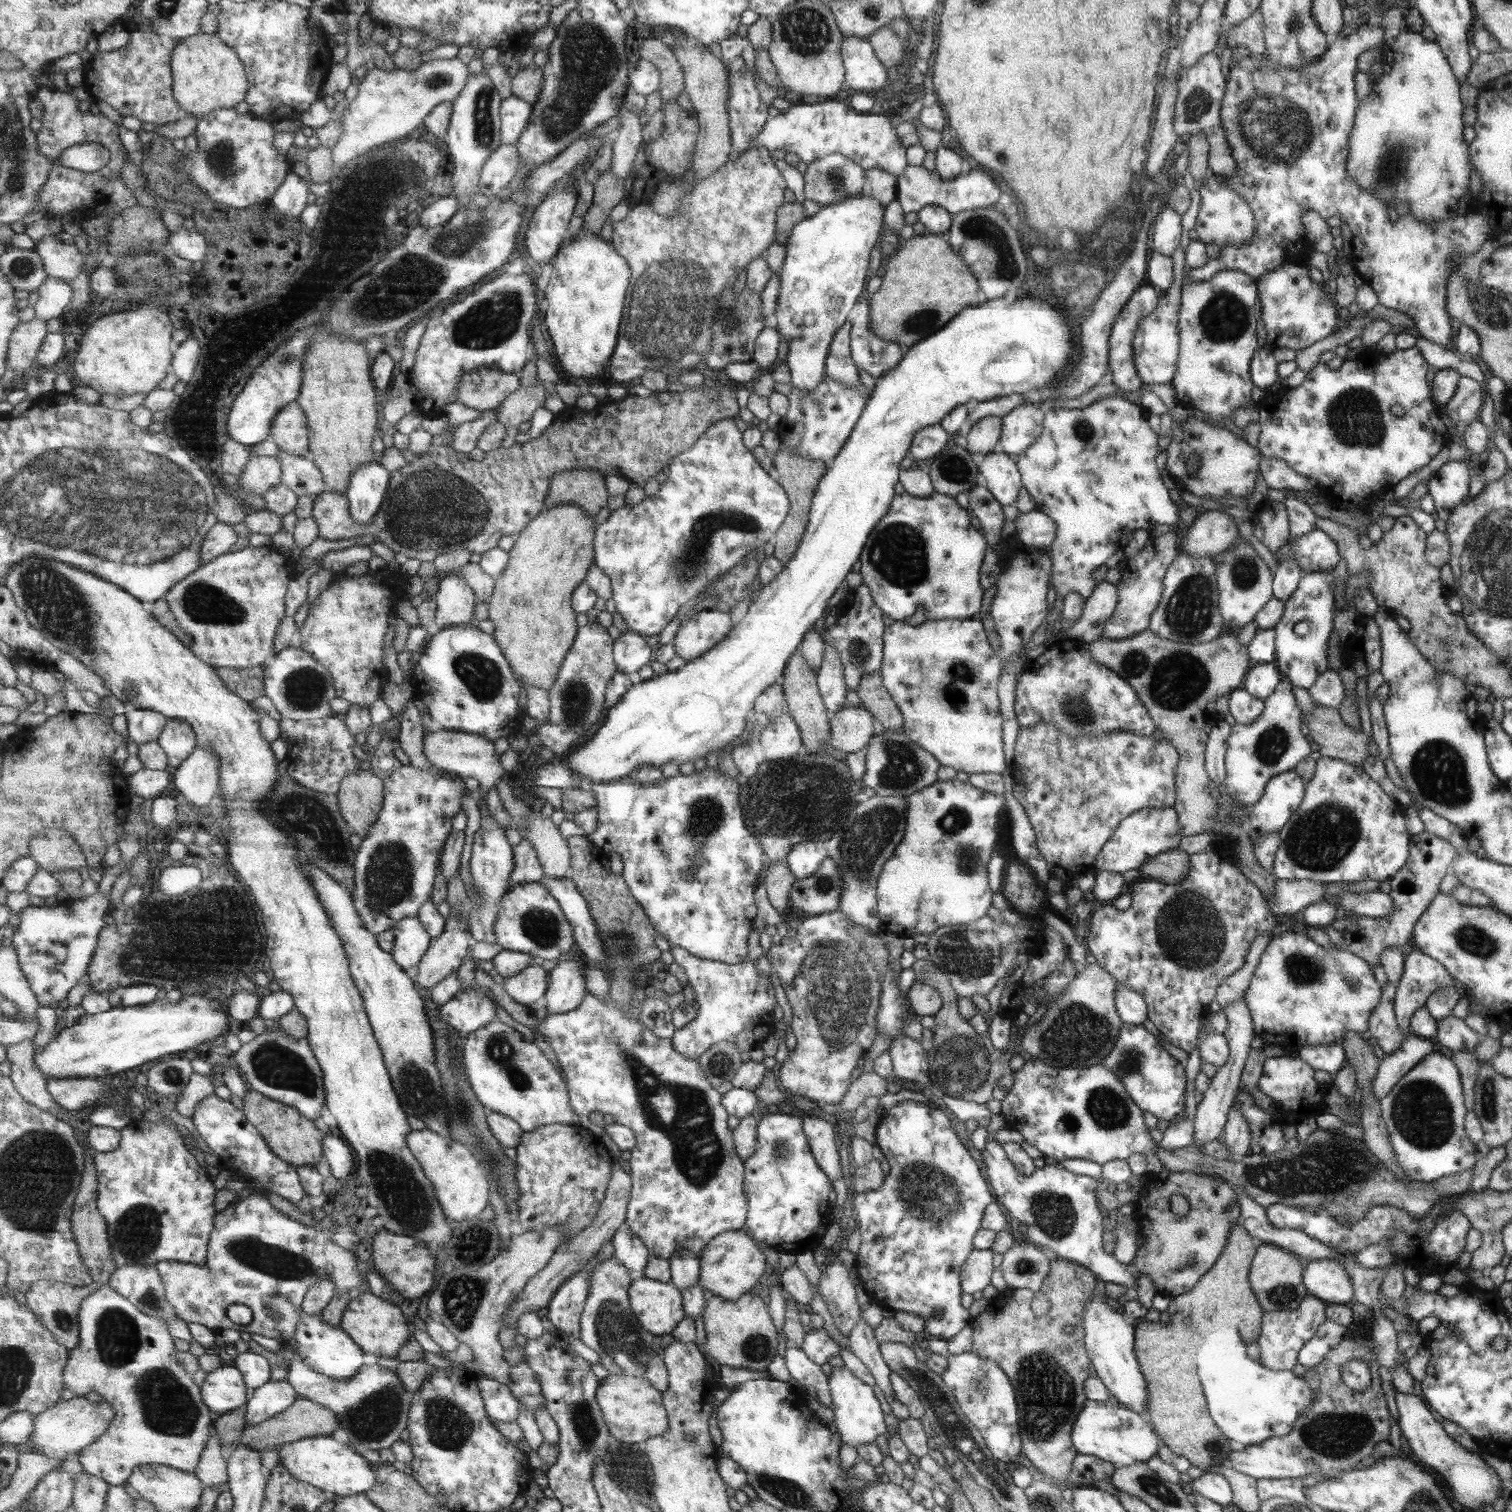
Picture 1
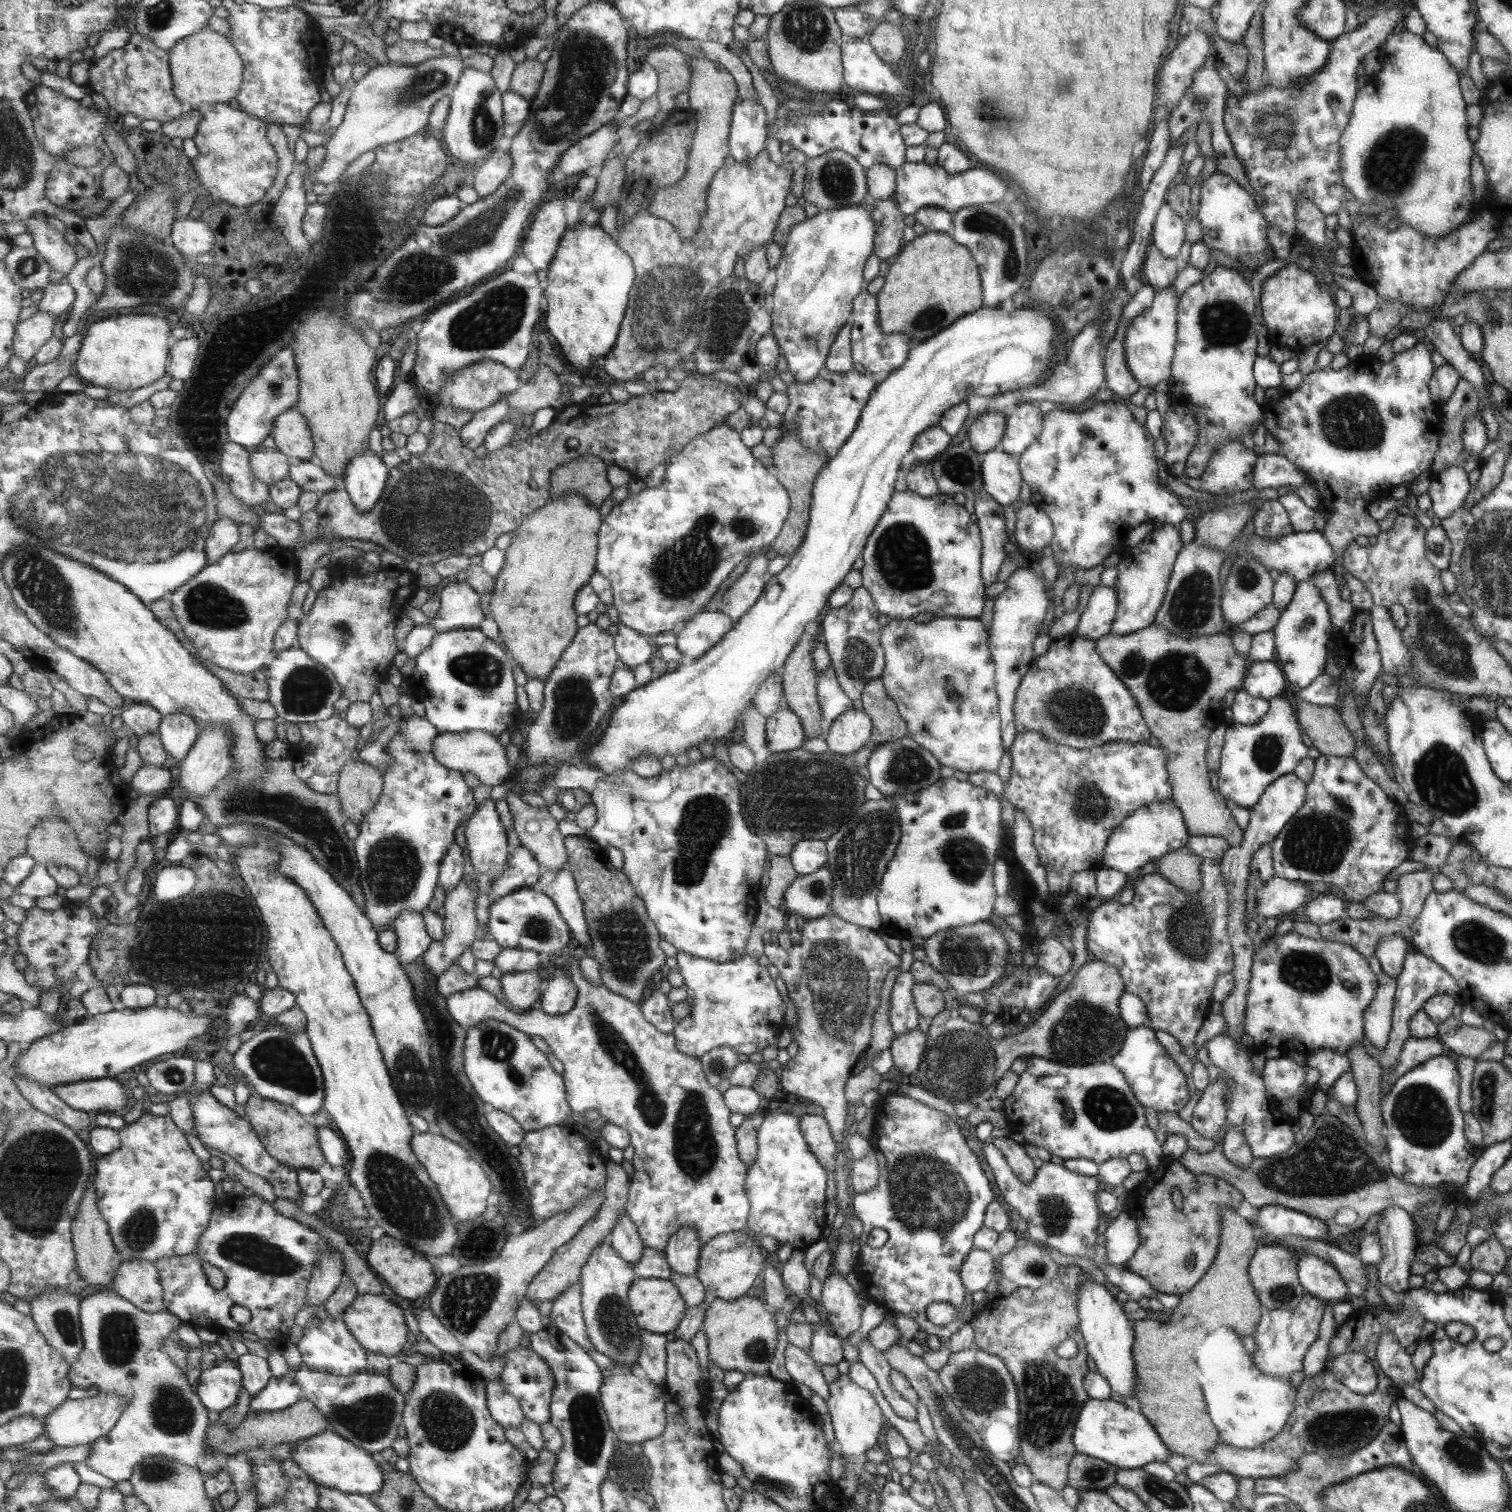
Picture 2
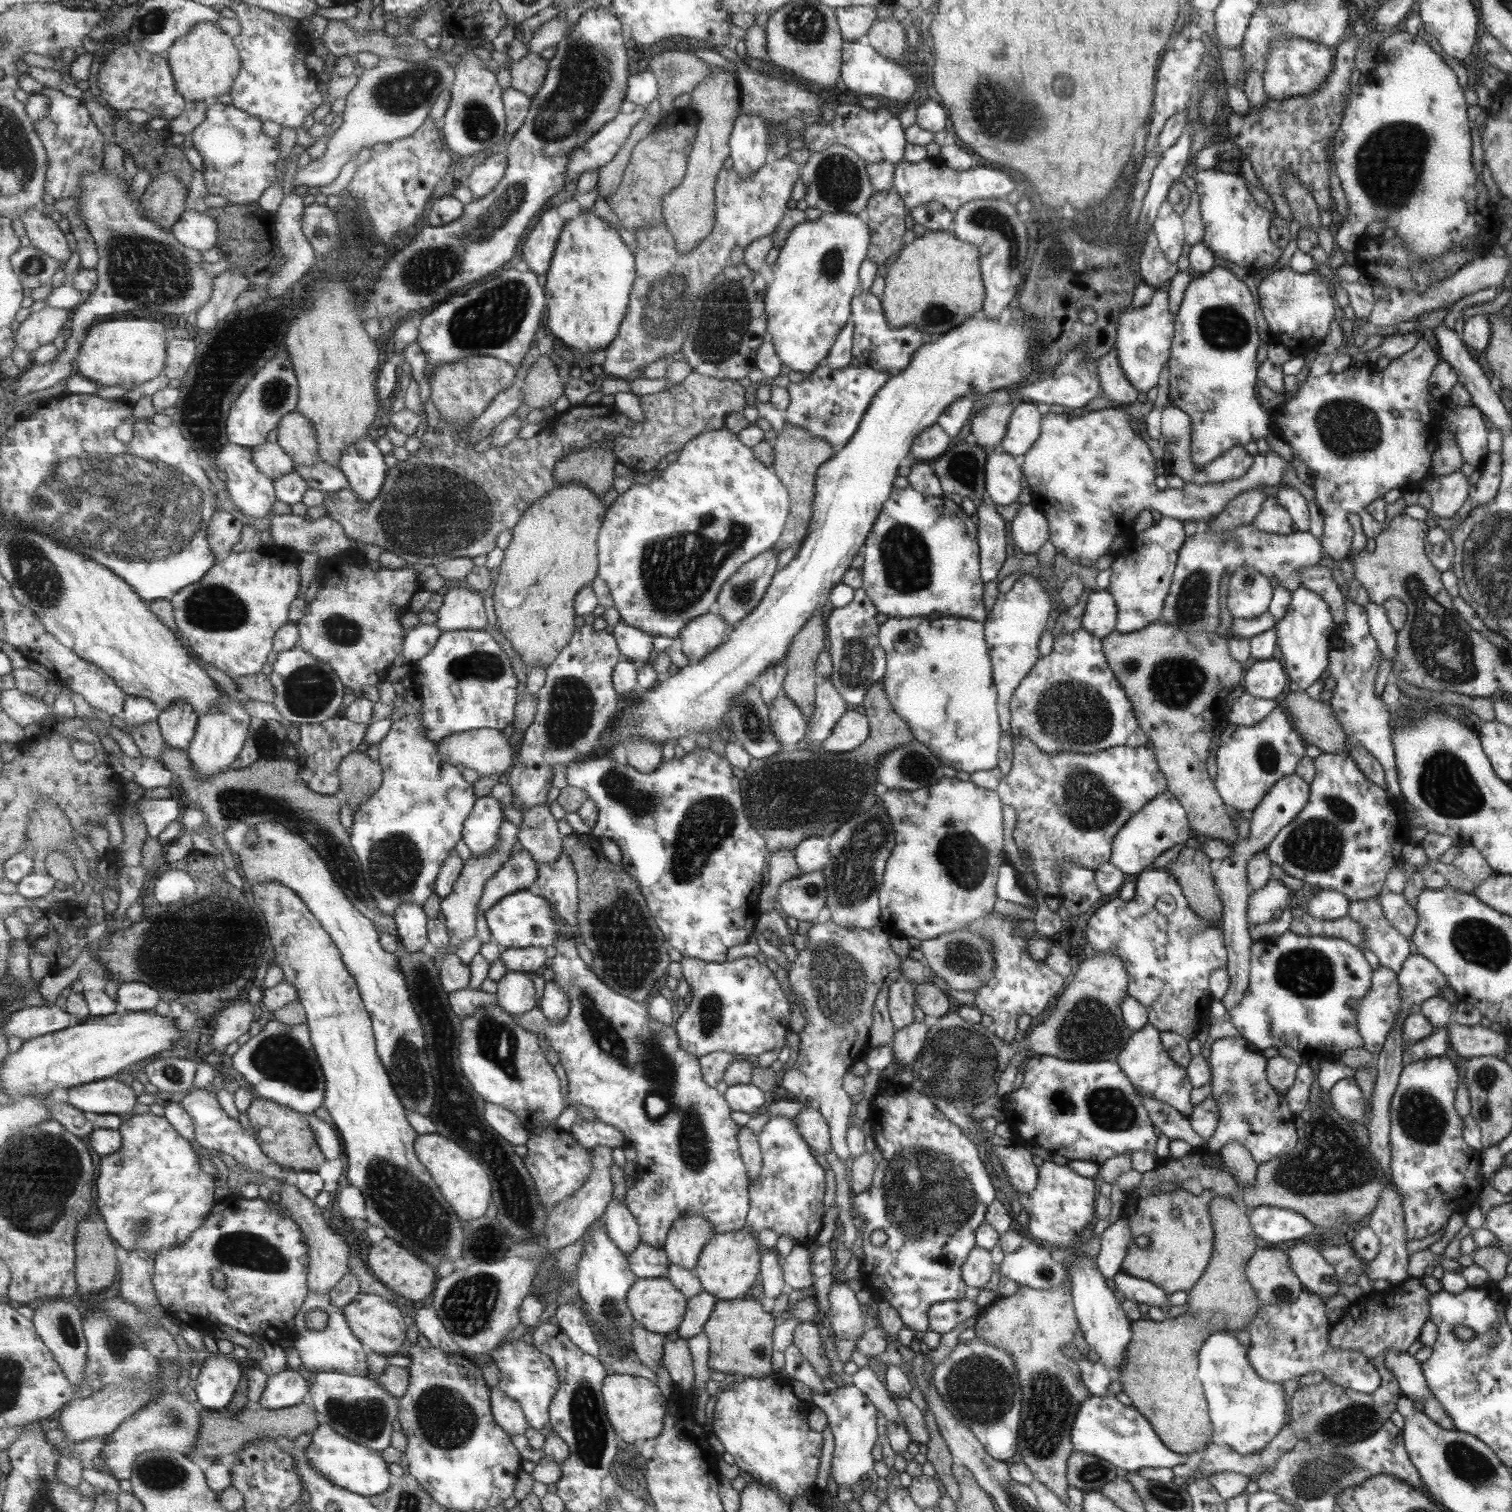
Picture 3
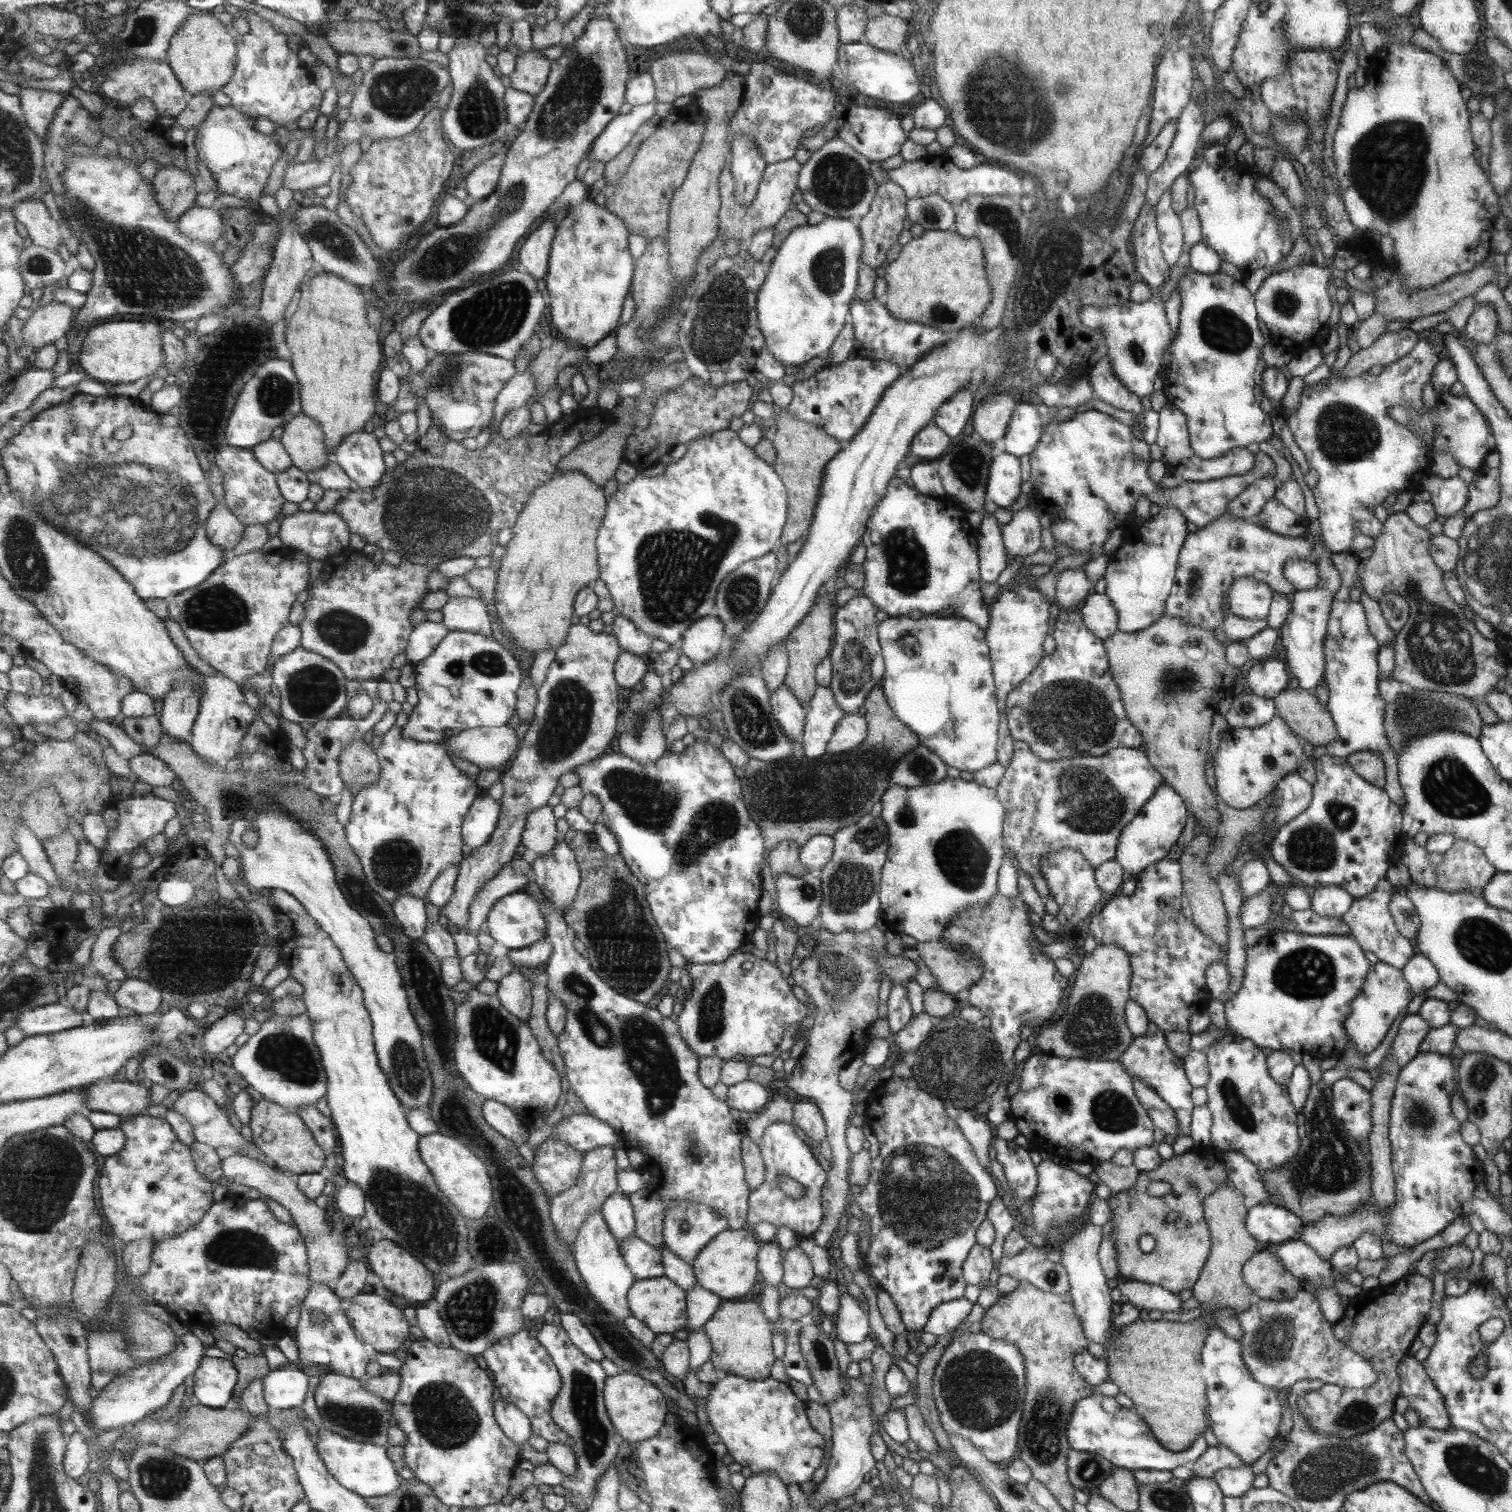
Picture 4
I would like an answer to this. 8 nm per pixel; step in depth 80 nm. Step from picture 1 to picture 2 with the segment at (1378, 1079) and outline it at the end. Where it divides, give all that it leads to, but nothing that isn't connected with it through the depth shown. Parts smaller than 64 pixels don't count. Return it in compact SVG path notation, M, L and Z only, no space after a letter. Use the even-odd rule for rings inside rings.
M1437 1037L1427 1039L1408 1038L1403 1044L1398 1056L1398 1062L1394 1064L1390 1073L1380 1075L1380 1089L1386 1084L1394 1083L1400 1076L1415 1068L1429 1057L1443 1054L1443 1045Z

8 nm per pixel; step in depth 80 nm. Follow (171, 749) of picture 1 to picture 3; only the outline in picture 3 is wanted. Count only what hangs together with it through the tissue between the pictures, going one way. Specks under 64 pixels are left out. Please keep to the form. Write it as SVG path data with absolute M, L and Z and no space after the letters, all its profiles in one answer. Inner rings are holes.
M183 698L171 709L161 711L157 721L170 748L189 751L198 730L199 718L199 713Z

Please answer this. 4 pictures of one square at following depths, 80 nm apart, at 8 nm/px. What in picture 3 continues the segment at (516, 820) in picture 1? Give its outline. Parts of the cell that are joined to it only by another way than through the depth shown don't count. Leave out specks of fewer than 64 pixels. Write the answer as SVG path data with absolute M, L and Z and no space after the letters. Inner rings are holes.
M545 804L520 811L523 820L518 840L522 848L527 849L539 864L557 862L564 853L564 834L559 832L559 820Z

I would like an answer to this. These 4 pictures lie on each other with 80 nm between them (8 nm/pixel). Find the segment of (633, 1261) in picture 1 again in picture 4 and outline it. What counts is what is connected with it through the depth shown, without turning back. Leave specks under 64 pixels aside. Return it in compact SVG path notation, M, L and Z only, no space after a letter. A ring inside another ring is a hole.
M618 1190L609 1197L601 1211L607 1224L610 1225L611 1232L618 1238L619 1242L630 1238L630 1236L636 1236L637 1223L634 1206L627 1194Z

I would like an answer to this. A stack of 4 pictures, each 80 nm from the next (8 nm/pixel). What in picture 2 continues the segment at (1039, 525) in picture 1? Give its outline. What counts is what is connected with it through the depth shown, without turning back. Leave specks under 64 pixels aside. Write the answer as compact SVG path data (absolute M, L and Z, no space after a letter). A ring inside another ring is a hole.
M1021 505L1015 513L1014 537L1019 549L1035 554L1048 546L1053 533L1049 517L1033 505Z

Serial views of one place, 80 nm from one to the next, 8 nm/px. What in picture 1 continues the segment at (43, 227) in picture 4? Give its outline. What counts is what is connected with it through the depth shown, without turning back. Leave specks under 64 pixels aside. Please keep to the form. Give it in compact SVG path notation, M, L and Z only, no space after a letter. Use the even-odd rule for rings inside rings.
M55 235L44 236L35 250L42 256L48 276L70 283L84 272L85 255L76 245L63 243Z

